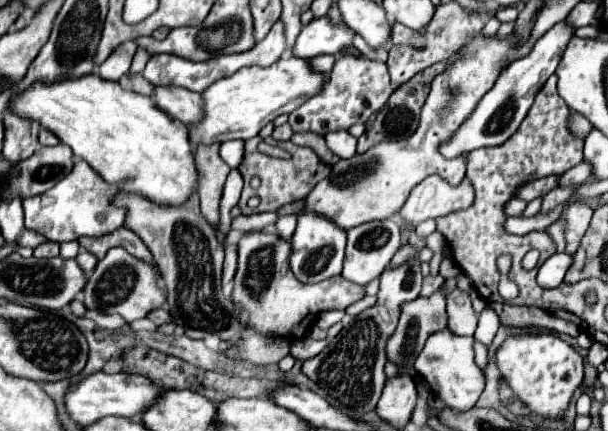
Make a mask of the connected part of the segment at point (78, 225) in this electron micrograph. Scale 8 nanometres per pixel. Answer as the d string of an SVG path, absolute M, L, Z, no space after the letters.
M78 161L74 169L56 183L50 191L28 197L22 201L24 205L24 217L26 217L26 229L32 229L40 235L44 235L50 241L74 241L82 235L88 237L100 237L106 235L118 227L122 227L124 221L124 209L112 205L112 197L116 195L116 187L104 183L84 161Z

